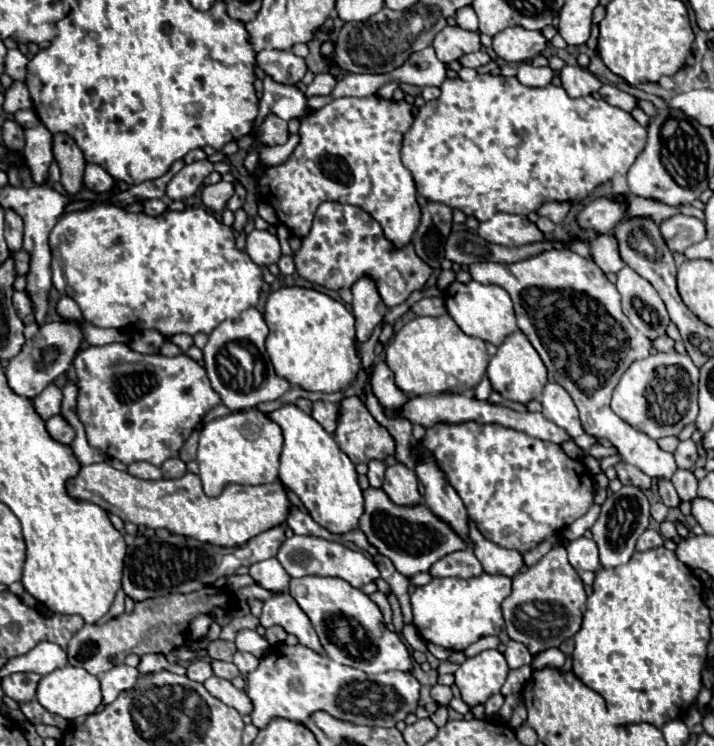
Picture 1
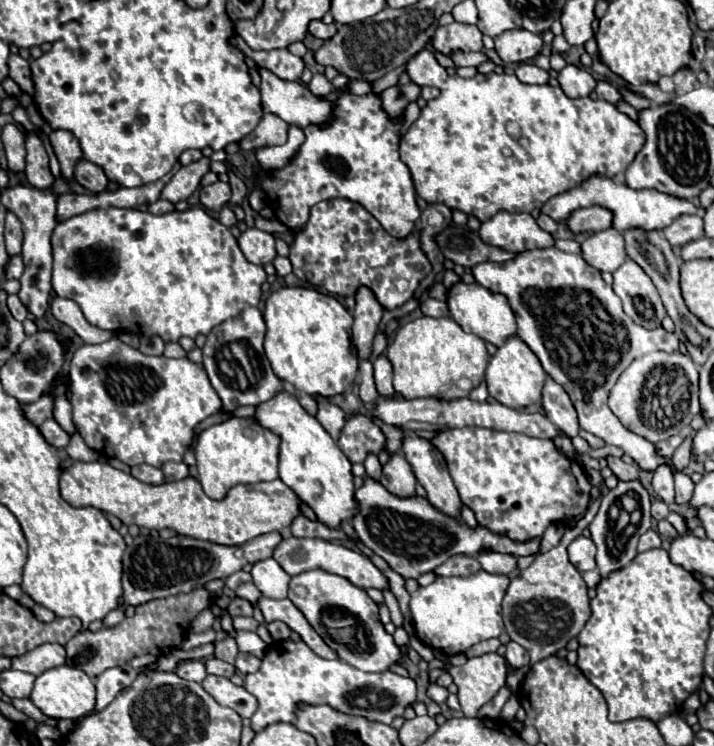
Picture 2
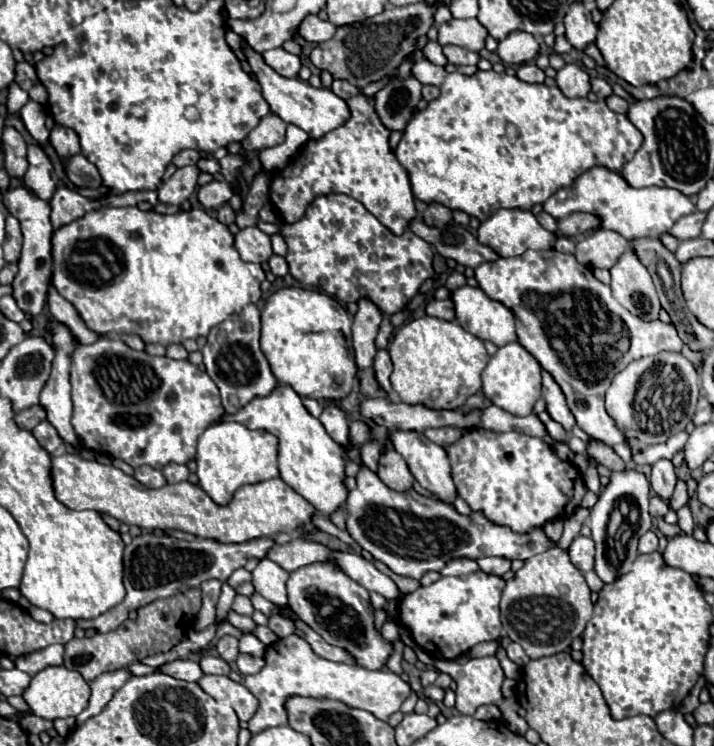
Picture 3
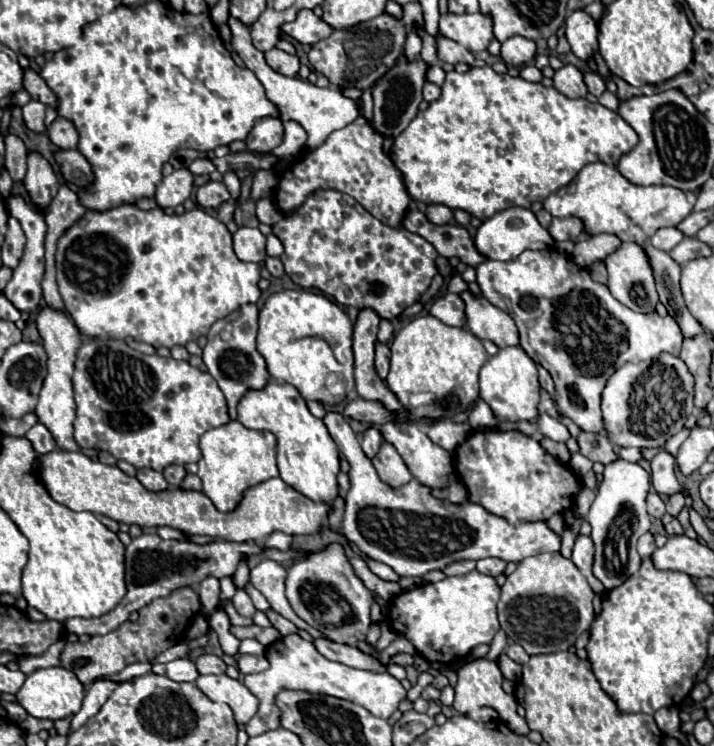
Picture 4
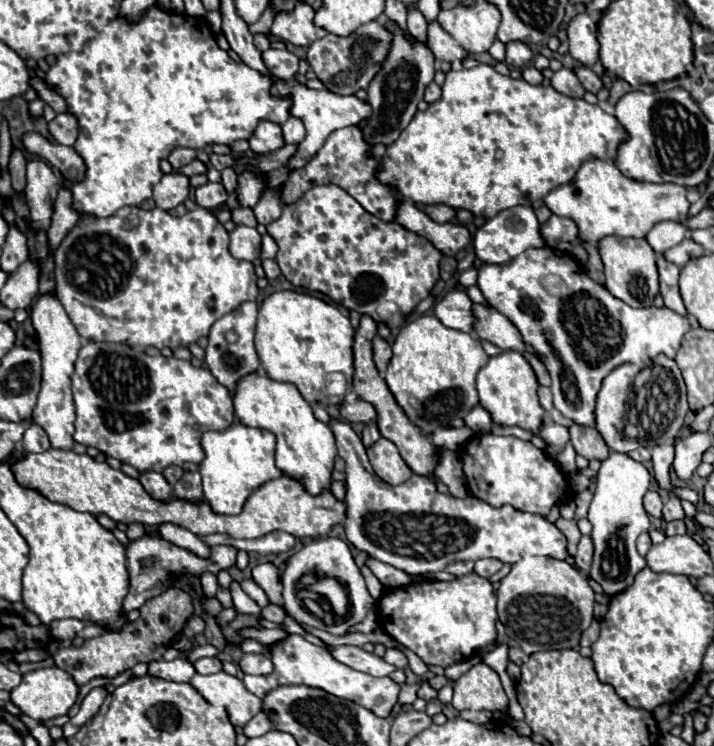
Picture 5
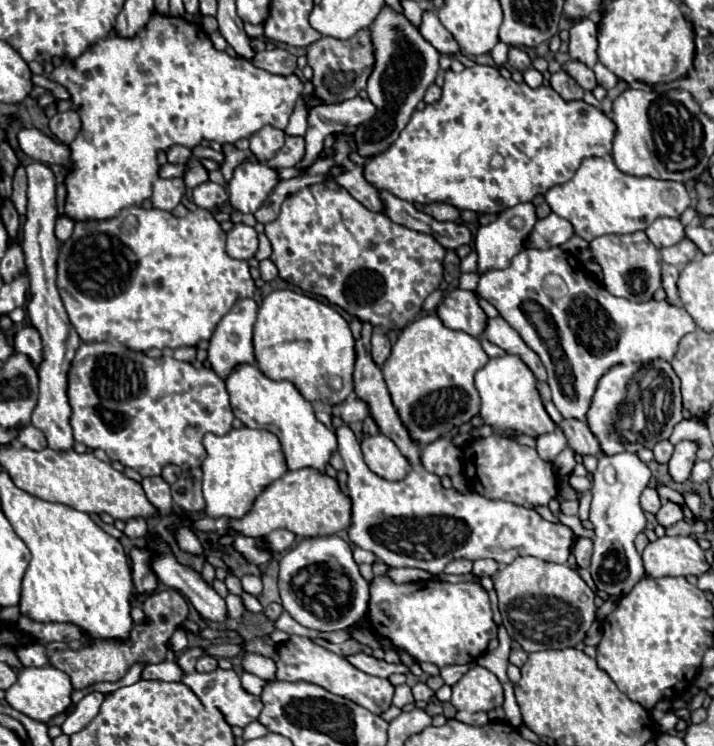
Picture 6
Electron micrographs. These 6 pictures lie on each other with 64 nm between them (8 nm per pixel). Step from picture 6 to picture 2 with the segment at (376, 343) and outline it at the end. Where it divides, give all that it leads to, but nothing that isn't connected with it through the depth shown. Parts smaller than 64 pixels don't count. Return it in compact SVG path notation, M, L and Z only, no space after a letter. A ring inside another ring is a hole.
M378 356L374 360L374 382L376 390L384 398L394 398L396 390L392 386L392 364L388 362L386 356Z

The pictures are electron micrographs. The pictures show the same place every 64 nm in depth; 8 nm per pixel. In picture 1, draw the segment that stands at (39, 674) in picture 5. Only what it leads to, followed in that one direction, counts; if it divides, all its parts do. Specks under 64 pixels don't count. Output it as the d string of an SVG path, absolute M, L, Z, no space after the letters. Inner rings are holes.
M64 666L60 670L54 670L46 676L42 676L36 692L36 700L52 714L58 714L68 720L76 720L80 716L88 716L92 712L98 712L102 706L102 692L100 692L100 680L92 676L84 668L76 666Z

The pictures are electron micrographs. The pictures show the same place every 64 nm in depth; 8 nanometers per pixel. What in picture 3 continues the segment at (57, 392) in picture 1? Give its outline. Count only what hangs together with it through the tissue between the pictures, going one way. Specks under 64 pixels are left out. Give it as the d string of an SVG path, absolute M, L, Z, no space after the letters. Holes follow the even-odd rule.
M40 404L32 406L32 408L26 408L24 412L18 412L16 414L16 422L20 428L26 428L26 430L32 430L36 424L40 424L42 420L46 418L46 412Z

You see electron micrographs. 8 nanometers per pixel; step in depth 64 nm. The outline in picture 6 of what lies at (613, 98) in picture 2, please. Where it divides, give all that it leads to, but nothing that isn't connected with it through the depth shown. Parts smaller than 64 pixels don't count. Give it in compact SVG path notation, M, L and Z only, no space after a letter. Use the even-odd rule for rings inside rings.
M576 60L568 62L568 64L564 66L564 70L566 70L566 72L584 88L584 90L590 90L590 92L592 92L592 90L598 86L594 72L592 72L588 66L584 66L584 64L576 62Z

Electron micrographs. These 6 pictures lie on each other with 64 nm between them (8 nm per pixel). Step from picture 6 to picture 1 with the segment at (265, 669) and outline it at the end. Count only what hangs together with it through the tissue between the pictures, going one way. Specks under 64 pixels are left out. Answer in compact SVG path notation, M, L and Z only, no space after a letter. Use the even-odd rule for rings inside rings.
M236 652L234 654L234 664L238 666L240 674L248 674L248 672L252 672L258 666L258 658L254 658L248 652Z

